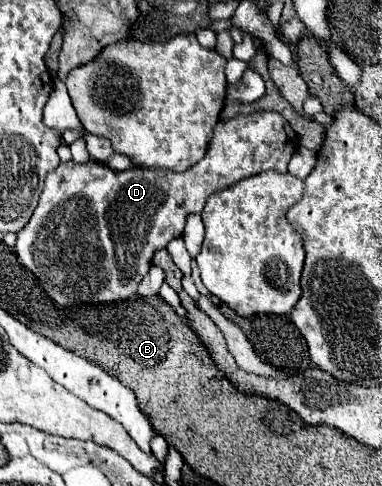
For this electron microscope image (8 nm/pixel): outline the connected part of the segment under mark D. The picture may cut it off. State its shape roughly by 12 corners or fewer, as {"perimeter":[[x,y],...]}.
{"perimeter":[[282,115],[182,173],[60,163],[16,255],[59,305],[132,299],[208,195],[286,173]]}

